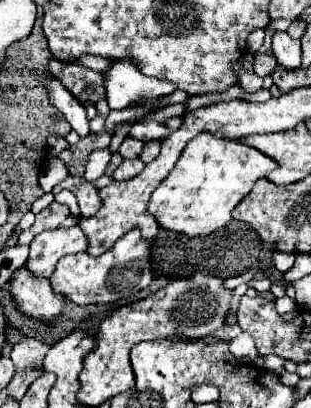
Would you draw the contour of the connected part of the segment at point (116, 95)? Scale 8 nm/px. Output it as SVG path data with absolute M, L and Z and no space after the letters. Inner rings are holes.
M112 61L106 75L106 95L110 109L126 109L136 103L136 97L166 97L176 91L174 83L144 77L132 61Z

